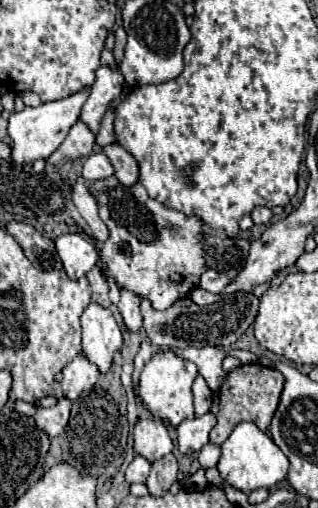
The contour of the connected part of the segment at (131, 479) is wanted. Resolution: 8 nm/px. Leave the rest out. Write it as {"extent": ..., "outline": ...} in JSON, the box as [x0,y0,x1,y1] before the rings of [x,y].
{"extent":[125,456,151,484],"outline":[[[135,456],[135,460],[125,470],[125,480],[129,484],[145,484],[149,470],[151,470],[151,464],[143,456]]]}

